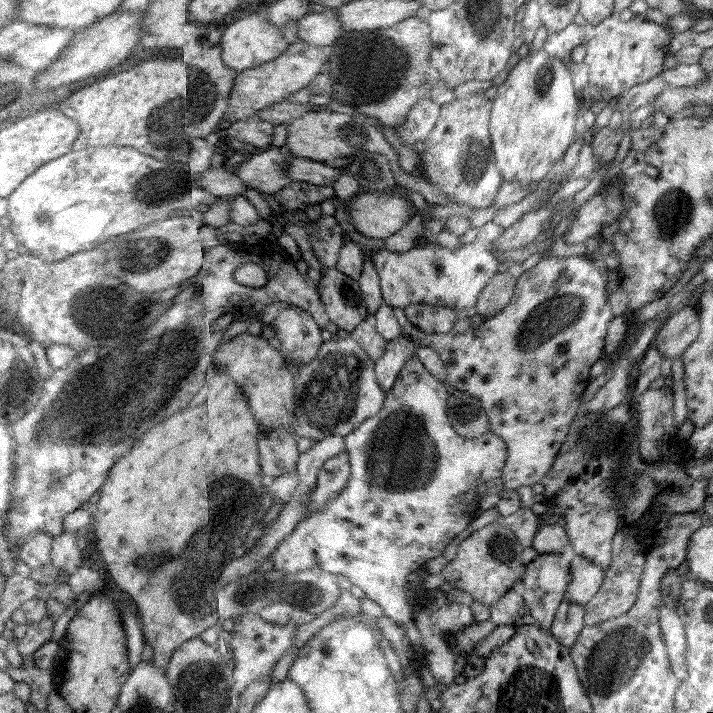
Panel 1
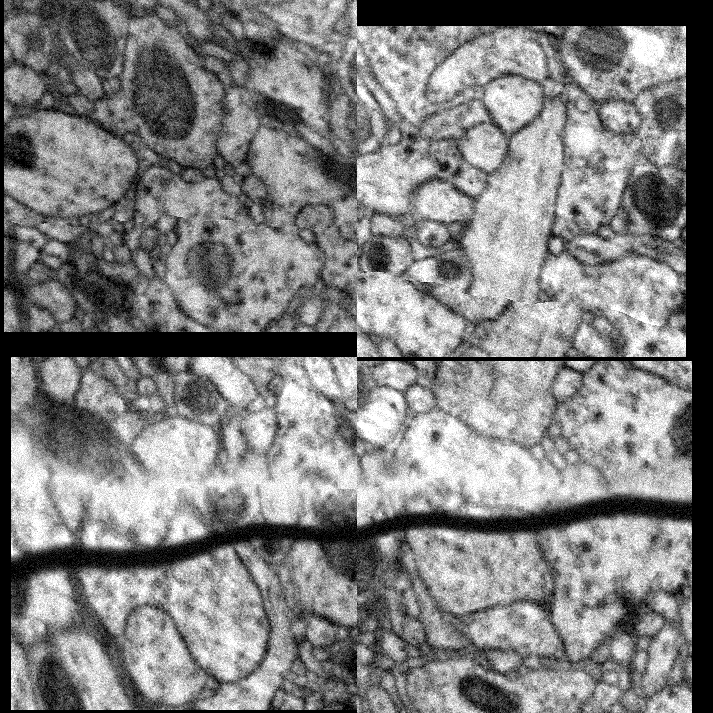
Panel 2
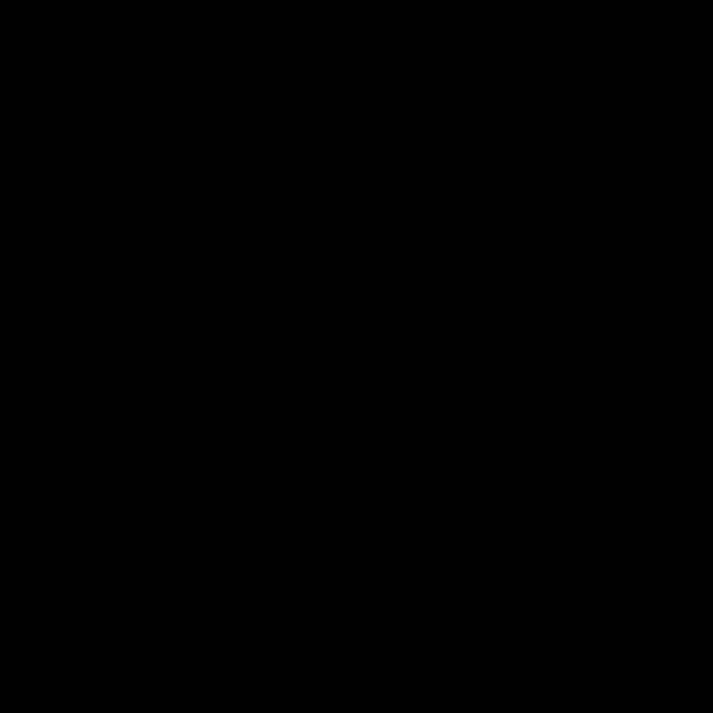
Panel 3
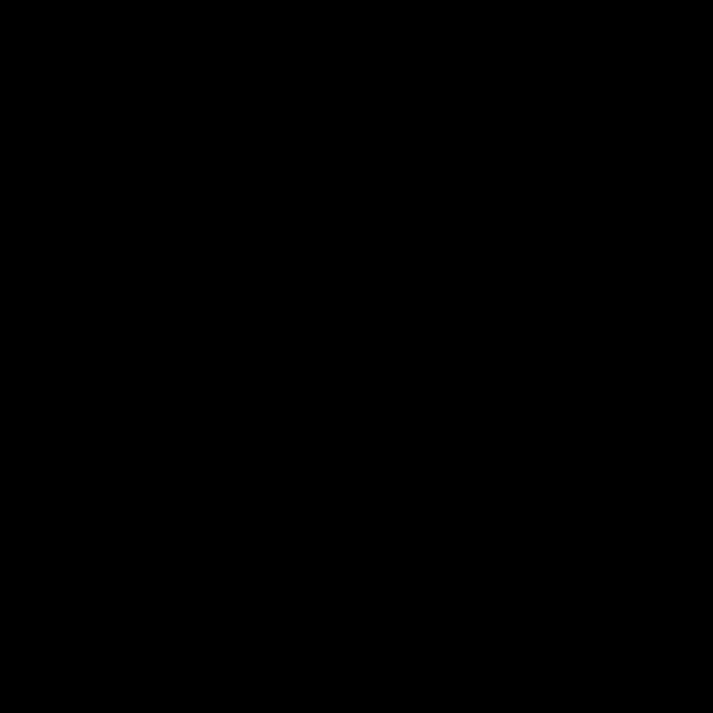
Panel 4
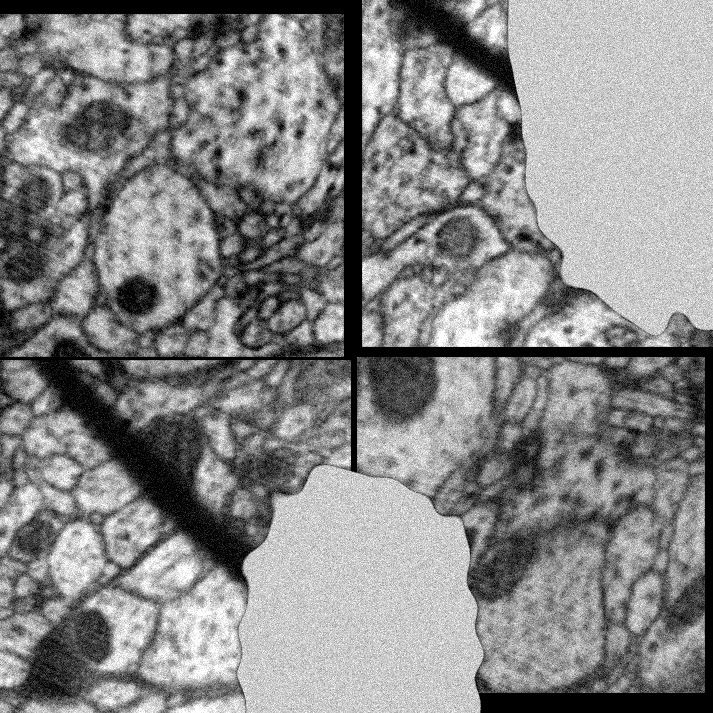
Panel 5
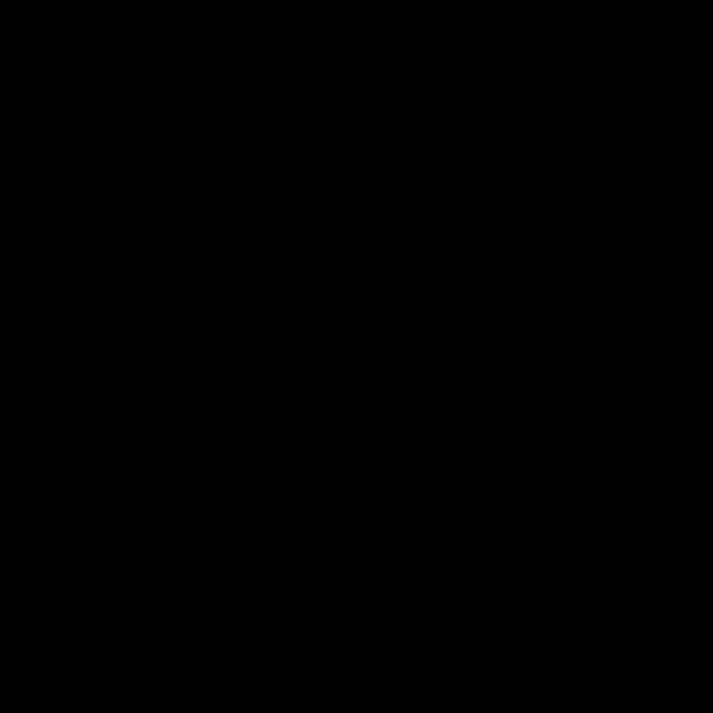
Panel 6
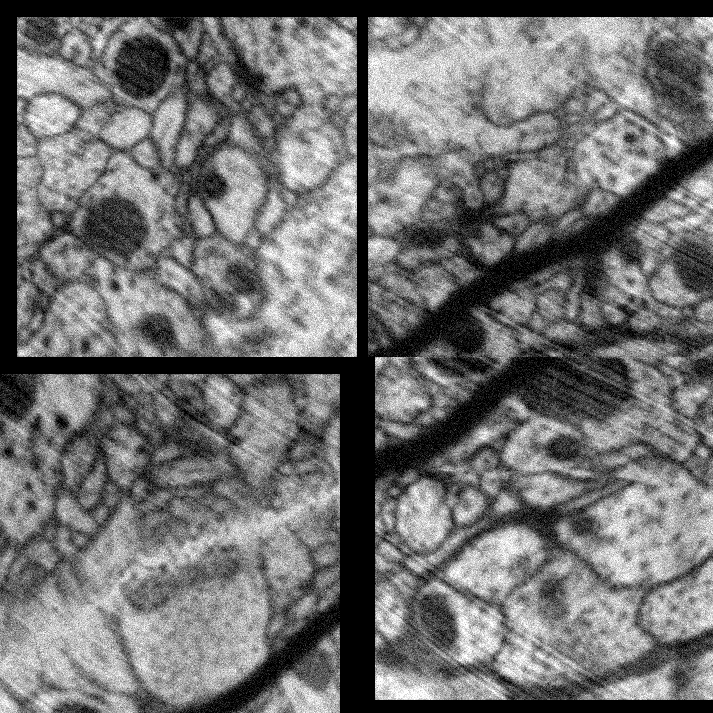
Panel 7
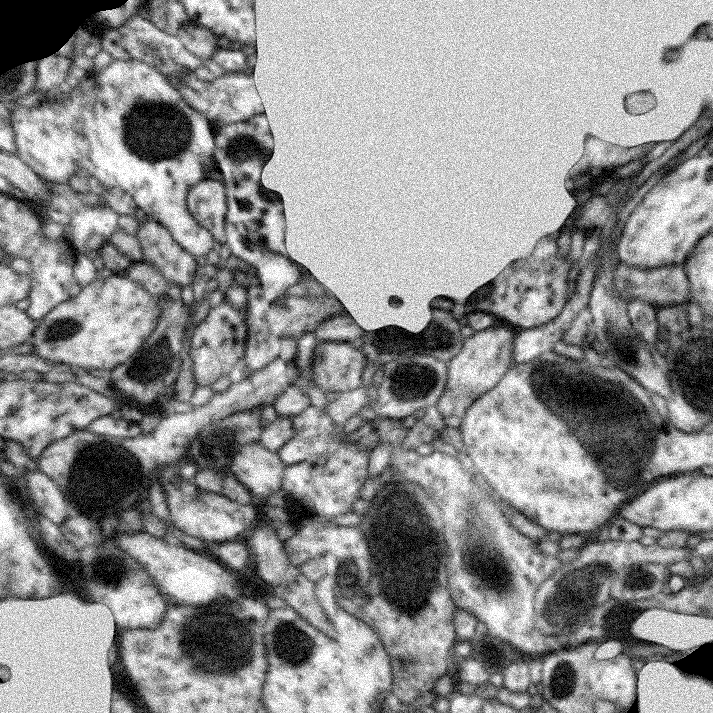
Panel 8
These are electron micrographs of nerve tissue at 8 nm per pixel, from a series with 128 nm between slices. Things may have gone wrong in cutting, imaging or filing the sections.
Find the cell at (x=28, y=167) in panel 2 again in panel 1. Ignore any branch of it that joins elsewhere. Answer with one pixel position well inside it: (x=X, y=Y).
(x=532, y=116)

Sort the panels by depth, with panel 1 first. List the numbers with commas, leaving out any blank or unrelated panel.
1, 8, 7, 5, 2

